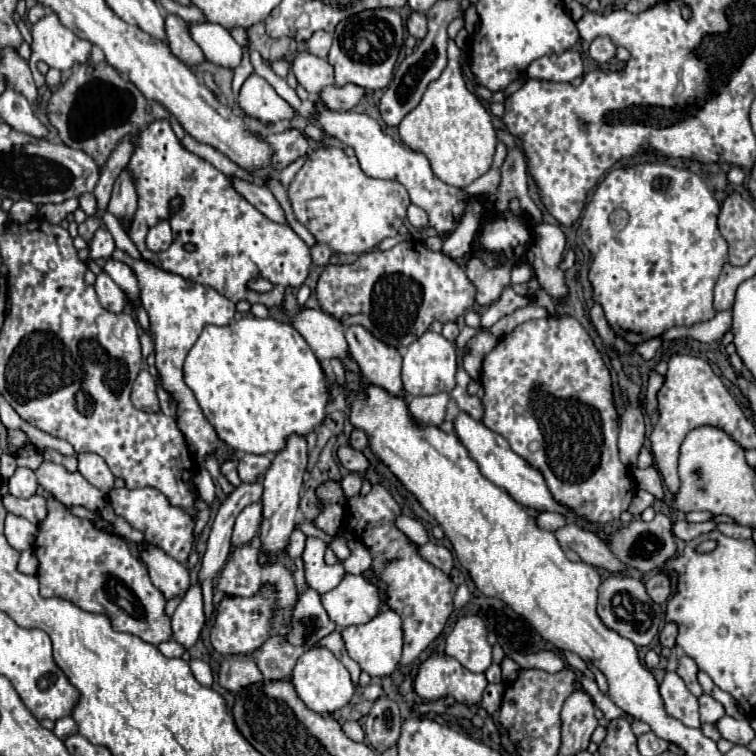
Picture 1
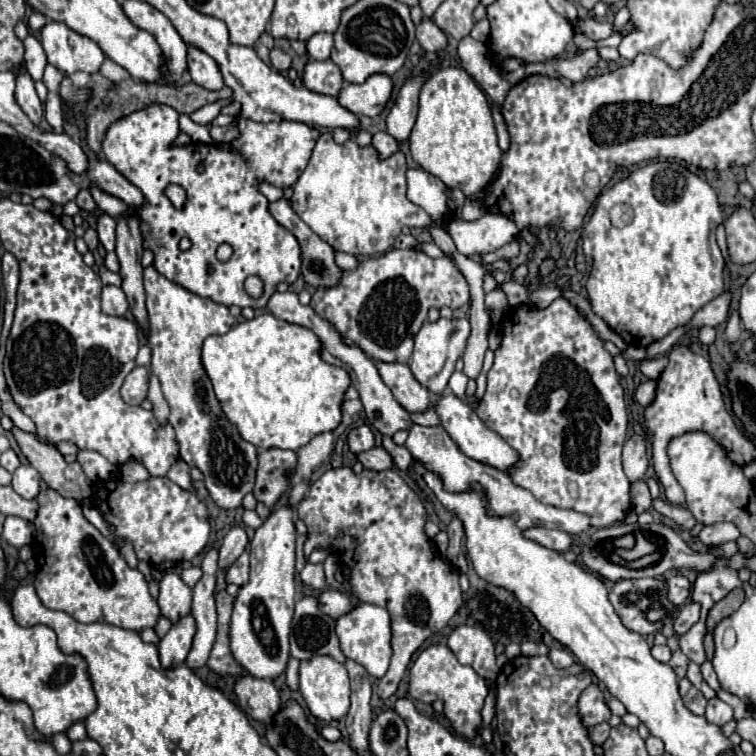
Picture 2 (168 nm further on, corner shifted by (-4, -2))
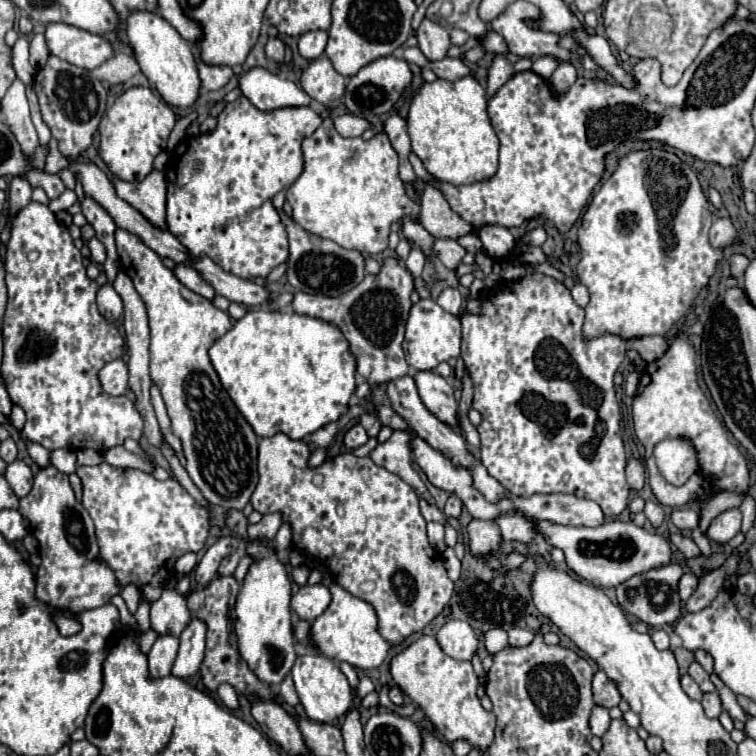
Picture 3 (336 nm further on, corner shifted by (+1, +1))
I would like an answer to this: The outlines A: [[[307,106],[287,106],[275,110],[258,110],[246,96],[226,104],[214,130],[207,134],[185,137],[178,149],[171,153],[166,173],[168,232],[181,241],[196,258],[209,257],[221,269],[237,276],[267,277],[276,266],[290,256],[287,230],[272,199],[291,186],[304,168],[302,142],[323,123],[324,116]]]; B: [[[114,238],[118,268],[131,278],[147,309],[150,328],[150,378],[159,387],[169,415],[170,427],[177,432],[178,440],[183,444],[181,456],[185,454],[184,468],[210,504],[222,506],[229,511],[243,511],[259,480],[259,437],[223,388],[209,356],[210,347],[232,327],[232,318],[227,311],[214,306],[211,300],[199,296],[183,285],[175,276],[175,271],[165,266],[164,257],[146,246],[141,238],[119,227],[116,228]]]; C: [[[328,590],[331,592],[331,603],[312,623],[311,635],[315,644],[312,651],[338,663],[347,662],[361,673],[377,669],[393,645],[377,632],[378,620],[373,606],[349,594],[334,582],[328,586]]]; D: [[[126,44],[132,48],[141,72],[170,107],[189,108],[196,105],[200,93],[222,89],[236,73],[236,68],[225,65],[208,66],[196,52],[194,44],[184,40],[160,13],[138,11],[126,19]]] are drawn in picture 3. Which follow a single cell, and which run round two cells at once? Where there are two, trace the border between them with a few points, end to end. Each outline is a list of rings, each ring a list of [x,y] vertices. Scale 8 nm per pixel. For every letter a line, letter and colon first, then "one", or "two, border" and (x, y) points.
A: one
B: one
C: one
D: two, border (195, 51), (193, 55), (203, 89)

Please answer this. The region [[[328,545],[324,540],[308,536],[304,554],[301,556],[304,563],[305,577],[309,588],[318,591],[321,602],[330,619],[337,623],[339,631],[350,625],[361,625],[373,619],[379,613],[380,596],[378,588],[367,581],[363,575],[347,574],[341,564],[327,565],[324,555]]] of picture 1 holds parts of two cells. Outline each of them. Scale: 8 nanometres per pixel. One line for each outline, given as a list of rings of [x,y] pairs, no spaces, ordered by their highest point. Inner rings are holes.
[[[308,536],[305,543],[304,554],[301,556],[304,563],[305,577],[309,588],[323,593],[331,591],[342,582],[342,578],[347,575],[344,566],[341,564],[327,565],[324,555],[328,545],[324,540],[314,536]]]
[[[347,574],[337,587],[323,593],[321,602],[339,631],[350,625],[361,625],[379,613],[378,588],[363,575]]]

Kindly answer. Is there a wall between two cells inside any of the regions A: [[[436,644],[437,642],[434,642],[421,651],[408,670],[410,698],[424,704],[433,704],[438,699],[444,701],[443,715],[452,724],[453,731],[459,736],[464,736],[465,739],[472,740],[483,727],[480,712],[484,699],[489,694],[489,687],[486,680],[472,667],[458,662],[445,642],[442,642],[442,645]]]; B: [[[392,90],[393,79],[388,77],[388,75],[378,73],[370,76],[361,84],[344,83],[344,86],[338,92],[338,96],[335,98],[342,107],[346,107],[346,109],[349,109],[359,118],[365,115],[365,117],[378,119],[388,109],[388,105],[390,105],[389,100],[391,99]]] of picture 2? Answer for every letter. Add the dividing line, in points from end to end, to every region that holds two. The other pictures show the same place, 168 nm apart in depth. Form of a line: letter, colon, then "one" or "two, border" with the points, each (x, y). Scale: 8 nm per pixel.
A: one
B: one

